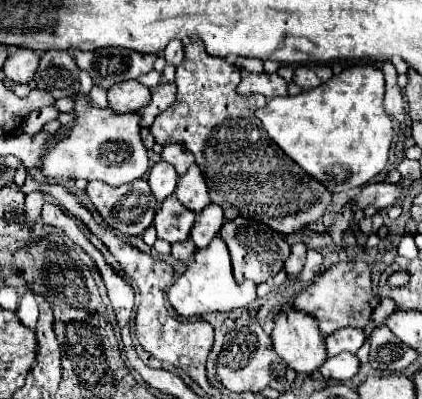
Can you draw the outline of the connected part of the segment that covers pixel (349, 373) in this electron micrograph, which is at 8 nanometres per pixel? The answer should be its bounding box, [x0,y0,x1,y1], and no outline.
[321,353,361,381]

